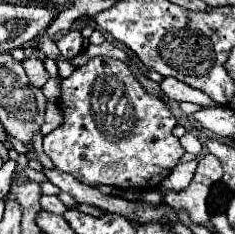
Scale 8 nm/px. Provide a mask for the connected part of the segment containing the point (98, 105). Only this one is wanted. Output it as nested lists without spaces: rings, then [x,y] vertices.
[[[93,57],[83,67],[77,67],[69,79],[61,81],[59,109],[63,111],[63,123],[43,137],[45,155],[57,169],[73,175],[77,181],[89,187],[111,185],[139,191],[157,189],[155,179],[169,175],[185,153],[185,149],[179,145],[179,139],[171,133],[177,125],[171,109],[157,95],[147,93],[127,63],[119,59]]]

